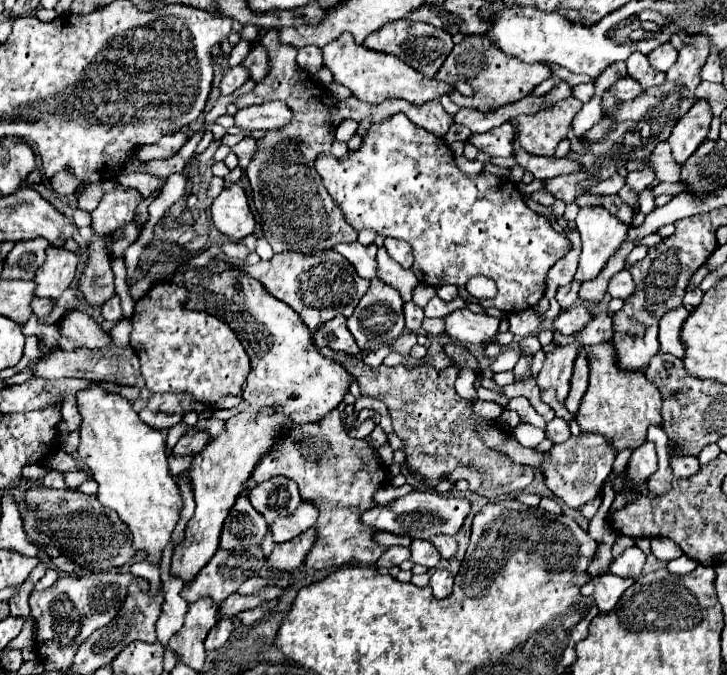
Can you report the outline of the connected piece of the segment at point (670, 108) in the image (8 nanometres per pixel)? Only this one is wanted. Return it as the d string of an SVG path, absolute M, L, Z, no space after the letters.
M690 35L690 43L682 45L682 49L678 53L678 61L668 69L666 81L662 85L646 89L644 95L640 95L640 99L620 103L620 107L616 111L612 111L612 115L616 117L612 131L600 143L590 145L588 155L584 155L584 157L578 157L574 153L566 155L570 159L580 161L584 165L584 171L574 173L574 175L562 175L562 177L554 177L554 179L546 179L546 191L550 191L556 199L572 203L572 199L576 195L584 193L584 187L612 177L616 173L616 167L626 165L628 159L646 157L656 147L658 141L668 139L676 121L696 101L694 91L700 85L700 71L706 63L708 55L710 55L710 37L708 35Z

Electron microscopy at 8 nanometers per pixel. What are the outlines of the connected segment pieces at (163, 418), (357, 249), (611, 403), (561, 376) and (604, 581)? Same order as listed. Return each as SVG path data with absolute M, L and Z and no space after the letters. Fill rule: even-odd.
M142 409L138 415L146 425L150 425L154 429L160 429L160 431L174 427L182 419L180 413L154 413L150 409Z
M354 241L354 243L336 245L334 249L354 265L358 275L362 275L364 279L374 279L376 277L376 251L378 251L376 243L362 245L362 243Z
M610 343L588 347L588 361L592 363L592 375L588 391L582 399L576 421L584 433L602 435L614 451L636 449L646 443L646 431L650 425L662 425L662 395L654 383L644 379L644 373L630 373L616 367L614 349Z
M570 343L566 347L558 347L554 353L546 355L544 367L536 377L540 391L554 389L558 401L560 403L566 401L568 391L570 391L570 377L572 377L576 351L580 351L580 347L582 347L580 343Z
M612 573L600 575L600 577L592 577L584 587L582 587L582 595L592 597L598 605L600 613L608 613L614 609L614 605L618 603L620 595L634 583L634 579L628 577L618 577Z

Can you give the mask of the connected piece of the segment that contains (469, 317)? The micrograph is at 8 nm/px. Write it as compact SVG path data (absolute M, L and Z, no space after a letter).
M456 309L444 317L446 335L458 343L486 343L498 333L500 321L490 315L478 315L470 309Z

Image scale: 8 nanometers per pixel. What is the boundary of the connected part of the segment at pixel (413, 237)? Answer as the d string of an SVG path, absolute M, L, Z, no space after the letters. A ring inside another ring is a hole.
M396 113L380 123L372 123L356 151L350 149L342 159L320 155L314 167L324 181L324 187L342 209L346 221L356 231L370 227L382 237L394 237L410 243L414 253L412 271L420 283L432 287L452 283L460 289L460 297L468 299L470 303L480 303L482 307L498 307L506 313L536 307L546 291L546 273L570 251L570 241L554 231L548 217L532 211L526 205L524 195L512 179L506 181L504 177L488 171L480 171L478 175L462 173L450 147L446 147L434 133L412 123L404 113ZM476 275L486 275L496 281L496 299L478 301L466 291L468 279Z

